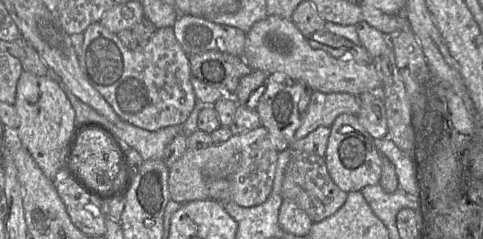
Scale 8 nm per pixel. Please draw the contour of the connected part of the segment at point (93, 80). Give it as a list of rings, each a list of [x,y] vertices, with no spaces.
[[[98,21],[83,32],[84,41],[79,54],[80,67],[89,83],[103,96],[121,120],[148,131],[168,126],[182,126],[196,105],[191,84],[189,56],[177,41],[172,27],[157,28],[153,37],[136,49],[127,49],[117,34]]]

